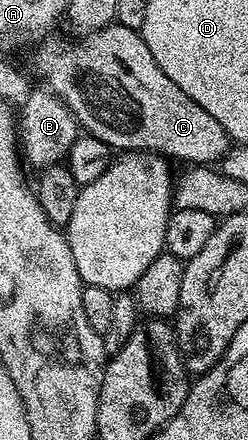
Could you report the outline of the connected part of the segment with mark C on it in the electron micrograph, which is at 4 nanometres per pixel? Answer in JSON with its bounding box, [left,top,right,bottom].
[33,23,232,166]

